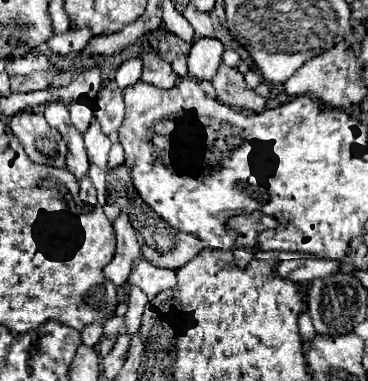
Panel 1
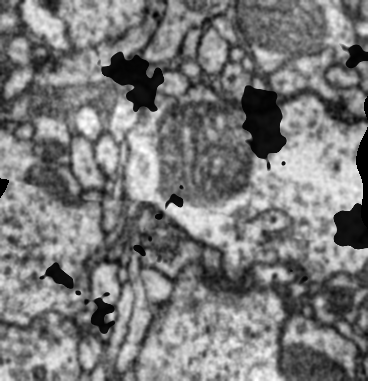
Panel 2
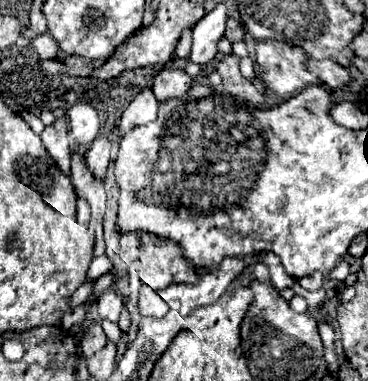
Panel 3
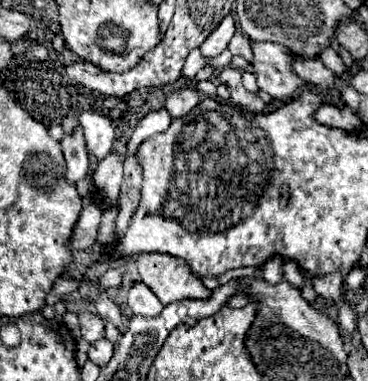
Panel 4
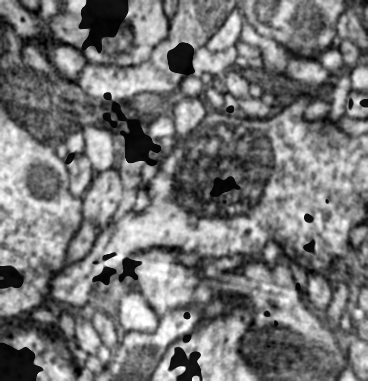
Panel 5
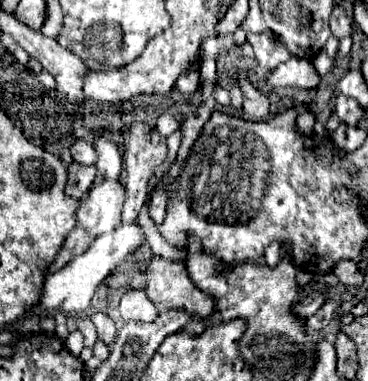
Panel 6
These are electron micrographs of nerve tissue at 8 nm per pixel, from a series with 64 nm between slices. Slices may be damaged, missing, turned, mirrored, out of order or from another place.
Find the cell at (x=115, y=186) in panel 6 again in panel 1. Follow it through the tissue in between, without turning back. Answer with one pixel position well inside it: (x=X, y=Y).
(x=98, y=147)

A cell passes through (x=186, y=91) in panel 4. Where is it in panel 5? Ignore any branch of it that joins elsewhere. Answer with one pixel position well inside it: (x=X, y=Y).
(x=188, y=114)

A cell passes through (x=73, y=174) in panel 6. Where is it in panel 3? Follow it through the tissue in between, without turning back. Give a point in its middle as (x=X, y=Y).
(x=55, y=137)

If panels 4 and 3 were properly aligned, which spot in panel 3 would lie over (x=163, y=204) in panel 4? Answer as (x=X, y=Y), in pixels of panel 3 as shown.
(x=147, y=190)

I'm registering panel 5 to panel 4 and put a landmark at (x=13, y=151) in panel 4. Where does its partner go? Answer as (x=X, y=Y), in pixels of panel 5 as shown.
(x=20, y=167)

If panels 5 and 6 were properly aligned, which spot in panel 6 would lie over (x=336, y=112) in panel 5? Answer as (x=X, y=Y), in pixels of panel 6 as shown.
(x=333, y=121)

